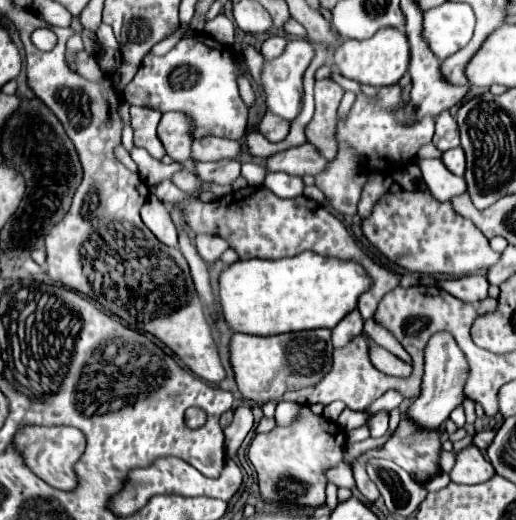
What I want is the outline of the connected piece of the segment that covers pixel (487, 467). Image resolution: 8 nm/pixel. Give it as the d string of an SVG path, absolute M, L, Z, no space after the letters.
M474 445L458 453L458 461L450 471L450 479L454 483L464 483L464 485L478 485L492 477L494 477L494 467Z

